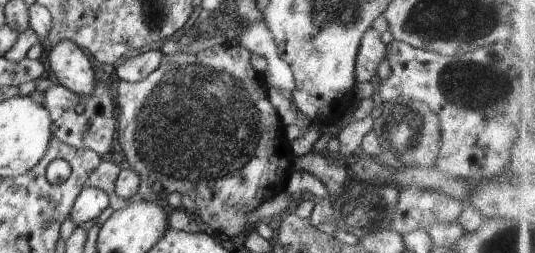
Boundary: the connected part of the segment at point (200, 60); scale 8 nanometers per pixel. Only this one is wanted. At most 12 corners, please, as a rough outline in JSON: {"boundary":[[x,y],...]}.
{"boundary":[[243,46],[119,80],[137,200],[189,196],[213,231],[295,171]]}

